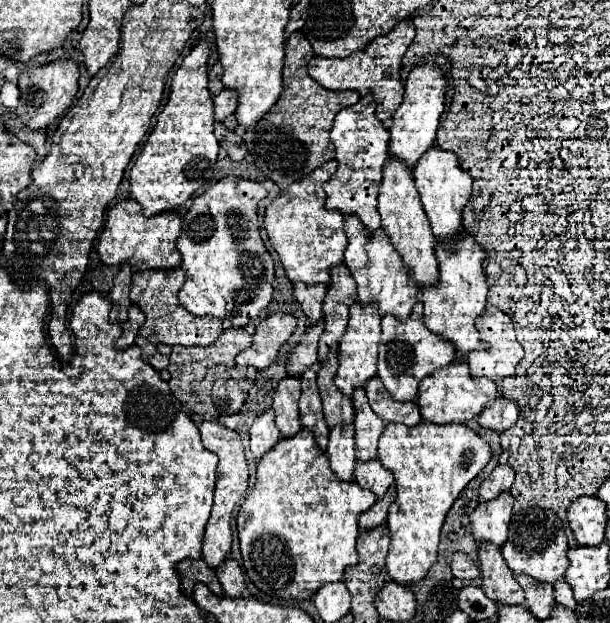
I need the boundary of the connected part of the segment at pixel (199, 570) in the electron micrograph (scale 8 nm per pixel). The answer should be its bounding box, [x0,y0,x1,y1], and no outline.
[177,558,215,596]

